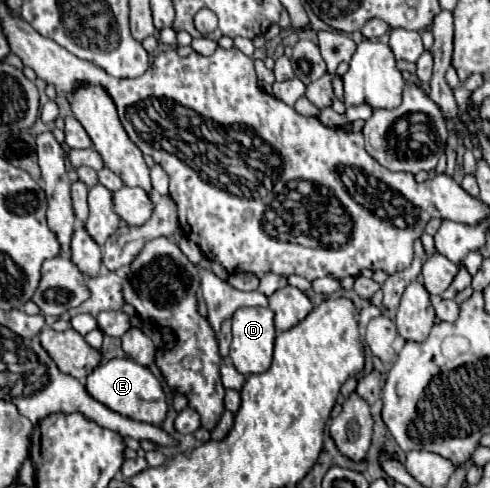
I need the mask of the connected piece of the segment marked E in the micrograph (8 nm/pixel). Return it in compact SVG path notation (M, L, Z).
M116 358L106 364L100 364L94 374L86 378L86 390L110 410L118 410L118 414L126 414L128 418L148 422L148 424L162 424L168 412L166 394L162 390L162 382L142 364L132 358Z

